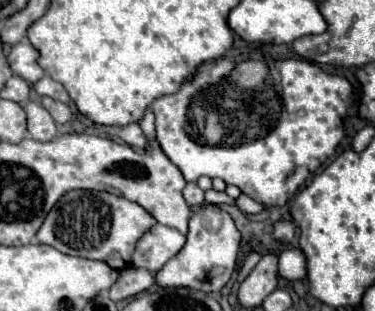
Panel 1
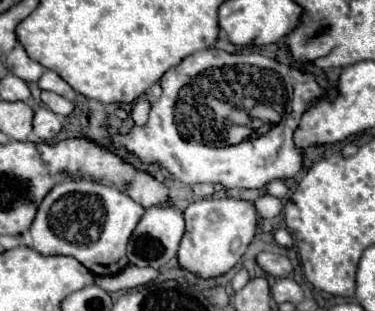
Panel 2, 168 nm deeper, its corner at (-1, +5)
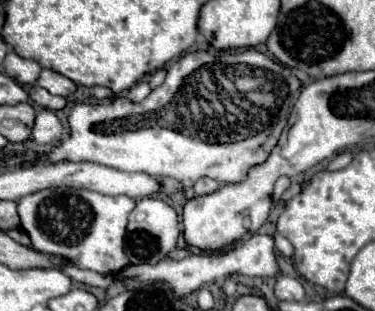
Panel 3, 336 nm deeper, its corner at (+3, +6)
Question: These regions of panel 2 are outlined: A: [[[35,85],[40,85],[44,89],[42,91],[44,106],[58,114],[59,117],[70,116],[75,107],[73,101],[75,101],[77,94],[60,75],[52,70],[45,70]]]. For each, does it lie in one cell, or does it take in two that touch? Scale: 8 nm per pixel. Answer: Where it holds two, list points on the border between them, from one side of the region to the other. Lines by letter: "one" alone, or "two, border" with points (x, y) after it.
A: two, border (44, 91), (52, 90), (72, 101)

